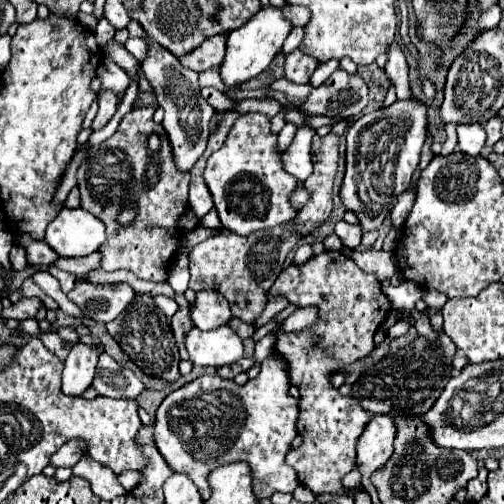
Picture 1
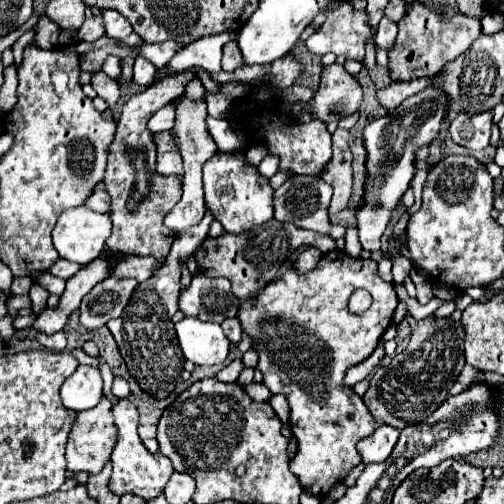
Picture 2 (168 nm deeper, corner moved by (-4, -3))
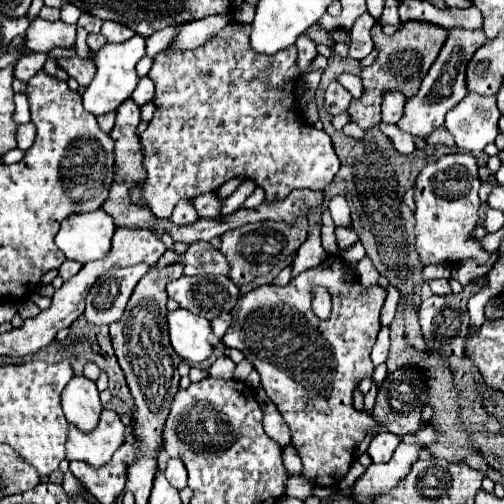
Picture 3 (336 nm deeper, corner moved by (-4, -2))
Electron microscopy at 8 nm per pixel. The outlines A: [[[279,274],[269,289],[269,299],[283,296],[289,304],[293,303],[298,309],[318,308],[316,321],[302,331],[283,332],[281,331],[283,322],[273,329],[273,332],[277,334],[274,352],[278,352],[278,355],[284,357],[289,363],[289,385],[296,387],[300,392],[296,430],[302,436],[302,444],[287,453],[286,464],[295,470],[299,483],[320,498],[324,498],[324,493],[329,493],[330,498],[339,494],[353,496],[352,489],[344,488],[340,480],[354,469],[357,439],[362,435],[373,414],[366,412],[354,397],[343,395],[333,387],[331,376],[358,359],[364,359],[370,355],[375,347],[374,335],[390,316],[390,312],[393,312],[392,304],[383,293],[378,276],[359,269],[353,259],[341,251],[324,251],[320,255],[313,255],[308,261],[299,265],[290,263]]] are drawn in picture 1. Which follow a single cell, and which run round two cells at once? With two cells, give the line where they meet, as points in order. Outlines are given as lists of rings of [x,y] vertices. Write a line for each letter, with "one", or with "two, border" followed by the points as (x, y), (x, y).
A: one

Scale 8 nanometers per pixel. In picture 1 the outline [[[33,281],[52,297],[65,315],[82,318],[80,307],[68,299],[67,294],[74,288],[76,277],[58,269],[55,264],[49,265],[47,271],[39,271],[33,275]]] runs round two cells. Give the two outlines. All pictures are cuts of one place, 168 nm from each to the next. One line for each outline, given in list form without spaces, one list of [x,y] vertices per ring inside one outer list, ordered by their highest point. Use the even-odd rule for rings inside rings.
[[[55,264],[49,265],[46,272],[50,273],[52,277],[55,277],[58,283],[60,283],[60,289],[62,289],[62,292],[66,295],[74,288],[74,285],[77,282],[74,275],[66,273],[65,271],[62,271],[62,269],[58,269]]]
[[[39,271],[33,275],[33,281],[43,290],[44,293],[52,297],[62,309],[65,315],[82,318],[80,307],[72,303],[67,295],[62,292],[60,283],[46,271]]]

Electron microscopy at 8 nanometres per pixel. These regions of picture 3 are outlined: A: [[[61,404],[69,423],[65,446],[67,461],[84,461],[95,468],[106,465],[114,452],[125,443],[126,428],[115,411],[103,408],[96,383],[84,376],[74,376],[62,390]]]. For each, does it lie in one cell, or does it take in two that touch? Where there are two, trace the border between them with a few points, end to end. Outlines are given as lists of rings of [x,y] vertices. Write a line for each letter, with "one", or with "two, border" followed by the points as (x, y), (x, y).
A: two, border (104, 409), (91, 433), (82, 433), (73, 424), (69, 424)

